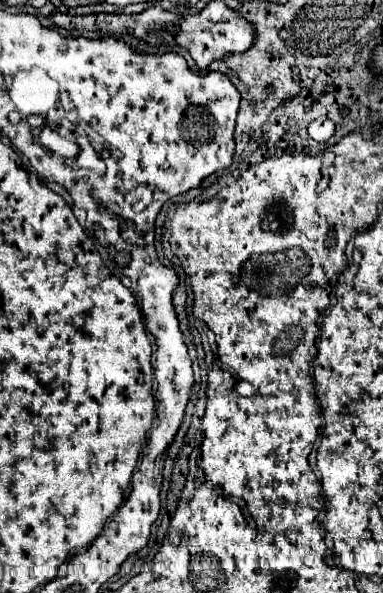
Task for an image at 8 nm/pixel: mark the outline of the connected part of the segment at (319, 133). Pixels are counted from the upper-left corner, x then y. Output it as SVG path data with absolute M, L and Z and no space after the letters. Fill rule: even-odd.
M318 118L308 126L308 134L320 144L328 142L334 136L334 122L330 122L328 118Z

